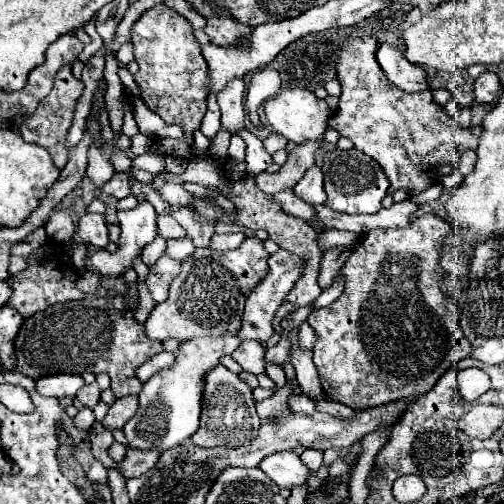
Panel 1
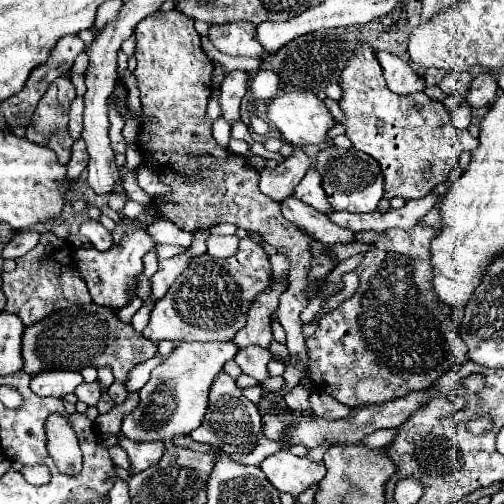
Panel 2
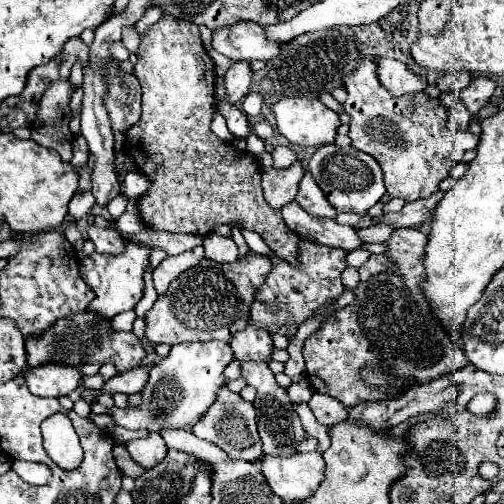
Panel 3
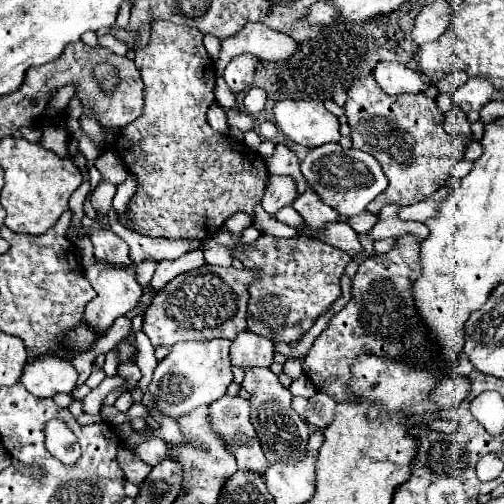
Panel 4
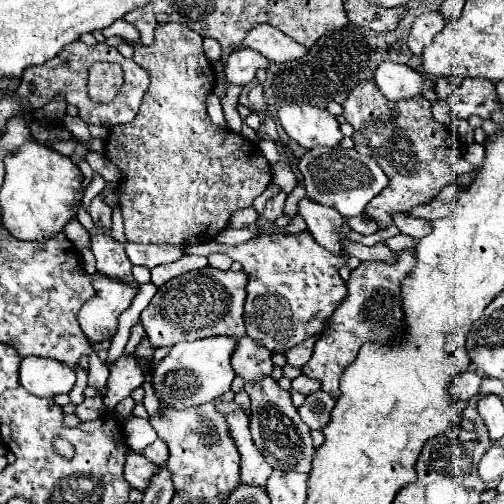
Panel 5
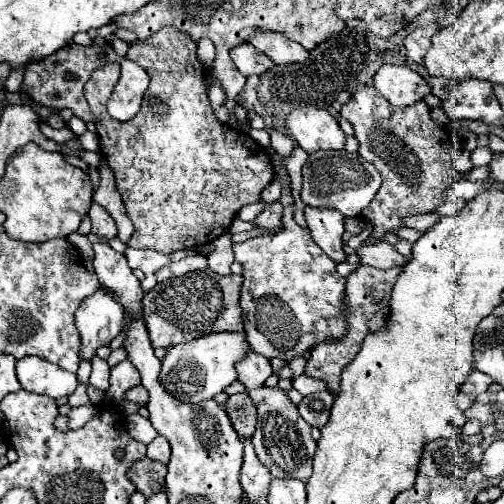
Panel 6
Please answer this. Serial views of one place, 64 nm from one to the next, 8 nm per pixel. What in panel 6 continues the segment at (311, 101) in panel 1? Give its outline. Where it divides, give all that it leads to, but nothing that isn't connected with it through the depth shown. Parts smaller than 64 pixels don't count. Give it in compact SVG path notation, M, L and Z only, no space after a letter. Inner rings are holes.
M296 108L286 114L286 128L306 152L340 150L346 142L346 134L328 110Z

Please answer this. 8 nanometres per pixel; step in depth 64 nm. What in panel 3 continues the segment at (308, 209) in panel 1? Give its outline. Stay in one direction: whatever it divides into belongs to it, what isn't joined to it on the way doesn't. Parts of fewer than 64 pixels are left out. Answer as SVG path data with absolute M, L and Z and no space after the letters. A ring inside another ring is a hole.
M295 200L283 206L281 214L284 222L293 232L300 234L302 240L312 240L348 252L360 248L360 238L352 226L336 224L336 220L330 218L310 216Z

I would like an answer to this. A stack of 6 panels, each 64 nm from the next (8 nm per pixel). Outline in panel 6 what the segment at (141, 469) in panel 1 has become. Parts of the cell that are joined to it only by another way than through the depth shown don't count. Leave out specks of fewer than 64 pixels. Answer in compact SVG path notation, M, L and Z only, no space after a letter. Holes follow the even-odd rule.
M156 436L150 444L148 444L148 458L166 464L170 460L170 444L168 440L164 440L162 436Z

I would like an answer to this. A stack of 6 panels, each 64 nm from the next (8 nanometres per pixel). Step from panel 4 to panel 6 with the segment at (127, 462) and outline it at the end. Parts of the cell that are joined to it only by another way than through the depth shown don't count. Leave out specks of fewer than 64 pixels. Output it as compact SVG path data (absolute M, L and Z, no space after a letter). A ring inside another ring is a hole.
M148 458L136 460L128 468L128 480L132 480L136 490L142 492L144 496L150 496L152 492L156 492L156 488L164 484L164 476L166 476L166 464L160 464Z

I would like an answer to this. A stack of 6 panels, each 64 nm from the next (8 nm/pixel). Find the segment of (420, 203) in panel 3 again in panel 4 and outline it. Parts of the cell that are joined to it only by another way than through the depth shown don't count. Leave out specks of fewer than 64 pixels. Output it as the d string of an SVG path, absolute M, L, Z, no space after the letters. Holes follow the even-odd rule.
M442 186L438 192L434 192L428 200L410 204L410 206L402 206L398 210L400 220L414 220L414 222L426 222L428 218L436 216L436 208L440 206L440 200L444 200L444 196L448 196L448 188Z

